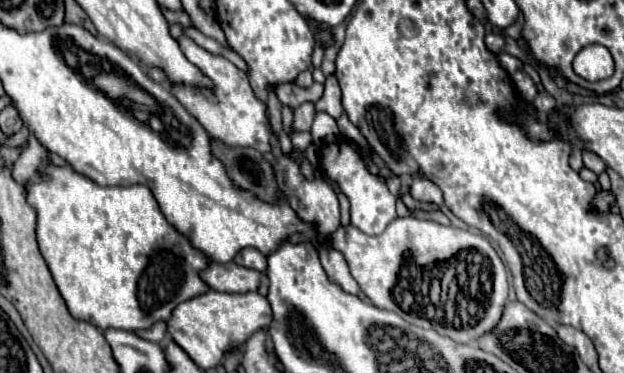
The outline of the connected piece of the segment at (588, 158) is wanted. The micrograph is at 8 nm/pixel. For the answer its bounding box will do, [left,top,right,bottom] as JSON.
[583,152,605,174]

